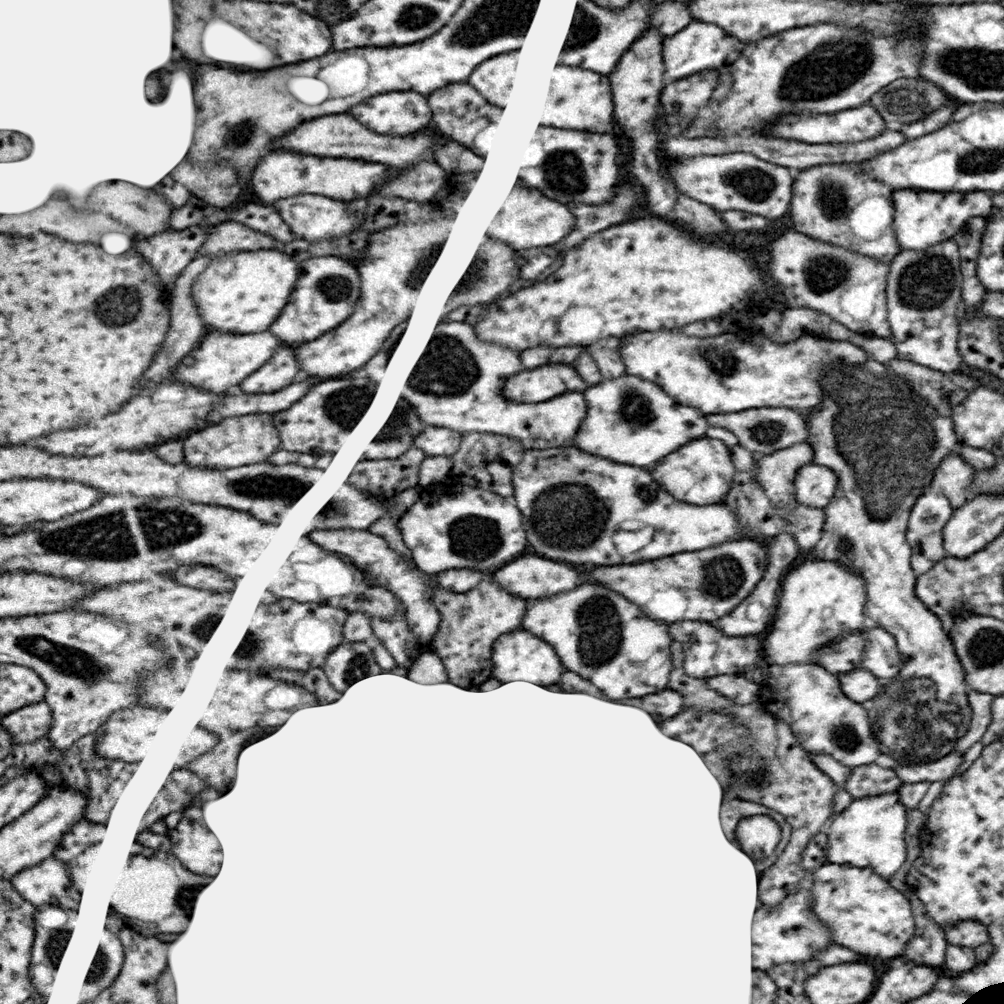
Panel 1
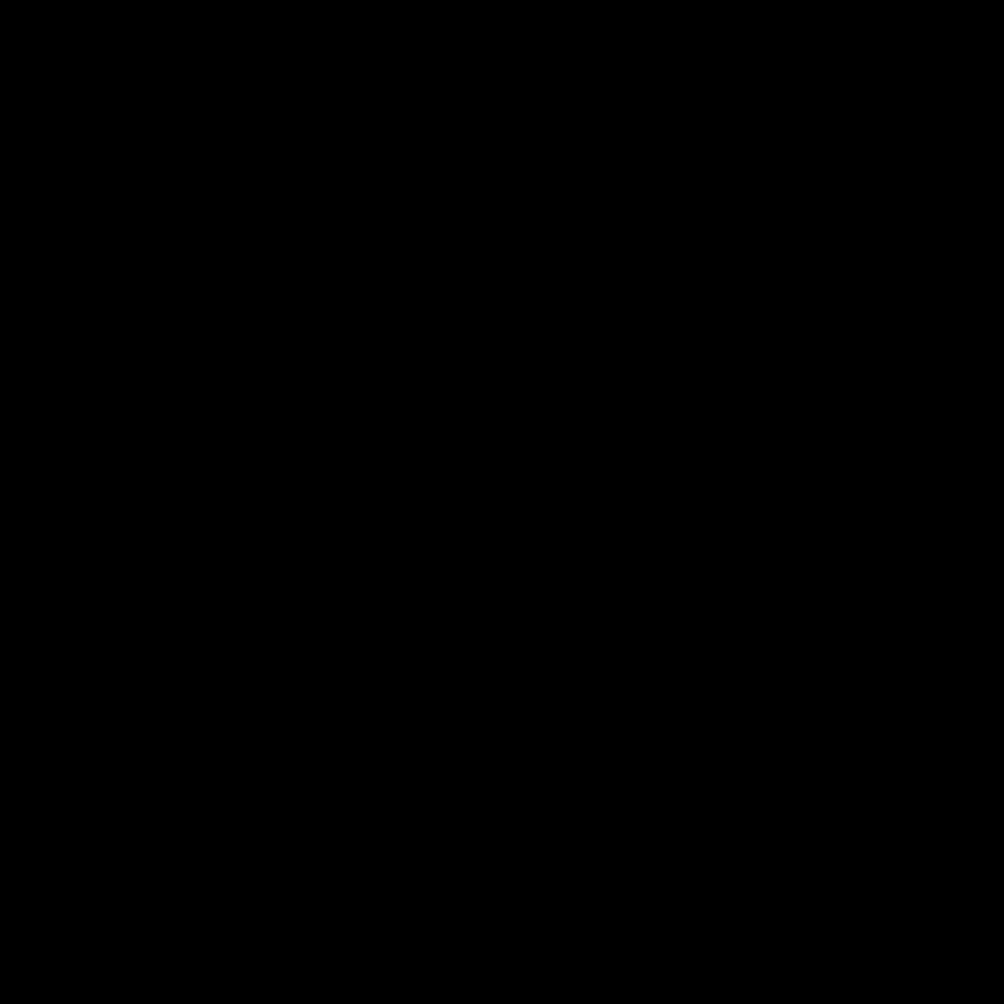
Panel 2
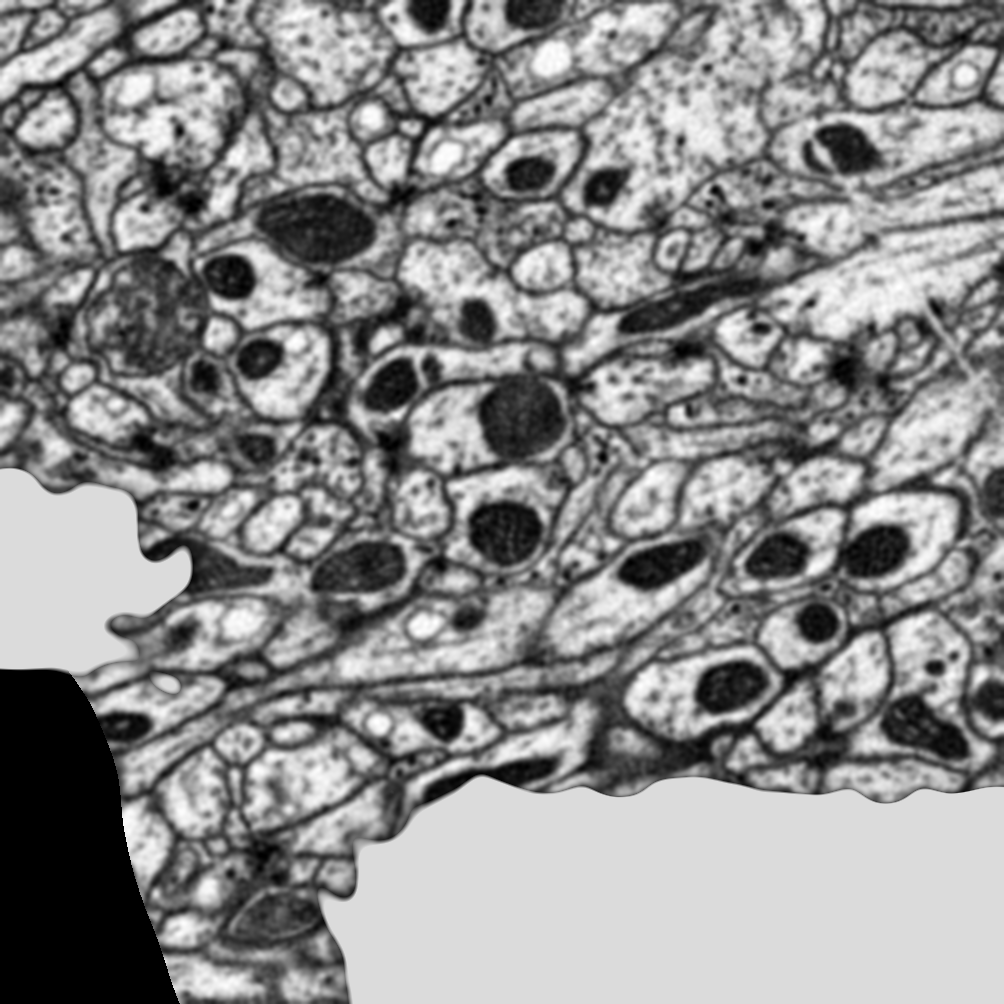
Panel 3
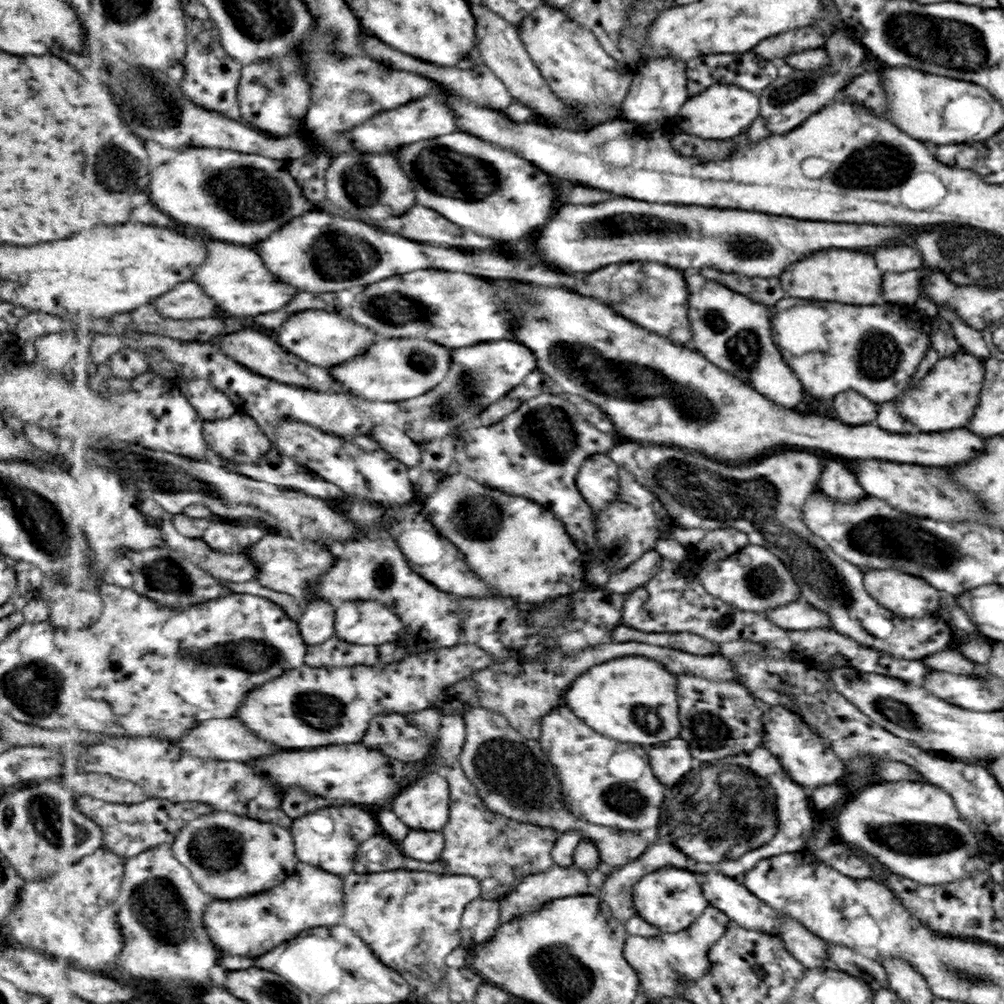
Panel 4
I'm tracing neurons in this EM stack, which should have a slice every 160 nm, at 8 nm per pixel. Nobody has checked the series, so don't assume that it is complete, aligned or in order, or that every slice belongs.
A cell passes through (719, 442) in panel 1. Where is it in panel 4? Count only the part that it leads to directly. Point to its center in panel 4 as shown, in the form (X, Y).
(600, 481)

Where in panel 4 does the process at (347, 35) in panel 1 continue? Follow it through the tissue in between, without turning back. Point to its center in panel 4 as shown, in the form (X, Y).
(515, 0)

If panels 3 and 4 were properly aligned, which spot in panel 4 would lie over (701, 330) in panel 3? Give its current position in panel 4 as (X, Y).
(278, 480)

